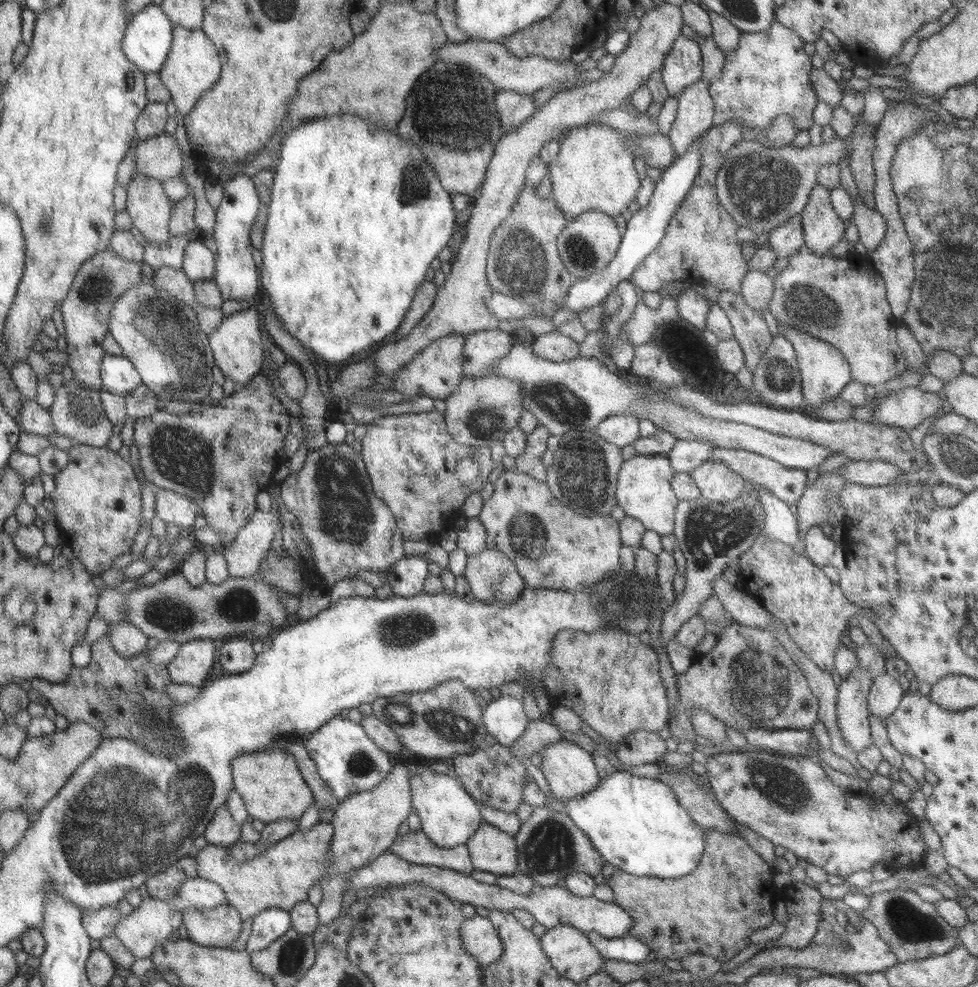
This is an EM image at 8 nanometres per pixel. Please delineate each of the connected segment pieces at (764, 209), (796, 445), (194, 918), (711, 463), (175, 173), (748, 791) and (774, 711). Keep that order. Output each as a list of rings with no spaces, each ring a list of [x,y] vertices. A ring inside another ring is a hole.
[[[835,136],[816,146],[796,148],[766,148],[756,141],[741,141],[726,152],[718,172],[715,188],[717,197],[736,224],[750,228],[757,235],[771,232],[786,220],[801,214],[810,192],[817,186],[817,171],[843,160],[845,140]]]
[[[514,342],[500,362],[494,364],[492,375],[516,379],[521,382],[522,408],[536,416],[538,425],[550,431],[551,435],[561,437],[566,433],[579,433],[595,429],[608,417],[625,414],[648,418],[656,428],[673,434],[680,440],[696,440],[714,443],[717,447],[748,452],[772,459],[789,469],[804,469],[820,466],[832,456],[834,451],[812,441],[784,437],[778,434],[734,422],[720,422],[708,416],[696,414],[666,400],[661,393],[652,393],[652,388],[637,386],[614,374],[597,358],[578,357],[571,361],[552,362],[536,354],[528,344]]]
[[[194,908],[181,912],[188,938],[202,946],[228,949],[242,928],[240,913],[234,908]]]
[[[718,459],[708,460],[690,472],[701,496],[712,502],[734,501],[743,496],[750,482]]]
[[[167,133],[162,134],[160,137],[138,141],[135,147],[135,156],[137,172],[150,176],[152,179],[158,179],[162,184],[170,178],[179,178],[183,172],[182,150],[180,150],[175,136],[171,136]]]
[[[745,749],[741,752],[726,752],[723,756],[715,755],[708,760],[705,766],[707,772],[704,778],[707,779],[707,782],[710,782],[710,788],[714,793],[716,802],[720,804],[733,821],[750,827],[754,832],[774,843],[776,847],[784,846],[788,851],[794,853],[801,863],[814,864],[822,868],[828,875],[848,877],[855,872],[860,872],[860,870],[872,871],[875,865],[884,865],[886,862],[888,862],[888,870],[900,870],[900,868],[910,869],[912,866],[916,866],[918,862],[922,862],[924,856],[926,856],[926,850],[929,850],[928,846],[926,846],[926,842],[920,838],[918,822],[914,820],[914,816],[910,816],[910,814],[906,812],[906,808],[904,808],[902,802],[888,805],[884,804],[882,799],[870,802],[868,794],[864,796],[856,796],[856,793],[850,794],[850,792],[846,792],[842,786],[834,784],[834,782],[826,776],[824,768],[822,768],[821,765],[818,766],[818,764],[814,764],[808,756],[776,756],[776,754],[768,754],[768,752],[762,752],[762,756],[760,756],[760,754],[754,754],[752,749]]]
[[[733,622],[717,639],[711,652],[698,656],[694,668],[676,676],[680,700],[672,708],[668,722],[676,743],[698,741],[690,720],[696,707],[712,713],[738,732],[752,728],[812,731],[819,722],[818,698],[801,669],[770,631]]]

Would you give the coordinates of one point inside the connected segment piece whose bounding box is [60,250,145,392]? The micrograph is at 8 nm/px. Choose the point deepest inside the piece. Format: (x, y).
(86, 313)

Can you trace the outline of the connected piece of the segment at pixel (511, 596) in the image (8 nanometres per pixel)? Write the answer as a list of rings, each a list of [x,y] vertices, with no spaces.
[[[497,548],[468,555],[464,578],[472,589],[470,598],[482,603],[513,604],[526,588],[514,560]]]

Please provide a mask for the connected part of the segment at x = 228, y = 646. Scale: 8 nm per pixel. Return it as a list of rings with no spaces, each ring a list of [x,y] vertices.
[[[233,638],[224,642],[220,648],[220,666],[230,675],[247,672],[254,666],[256,658],[249,640]]]

